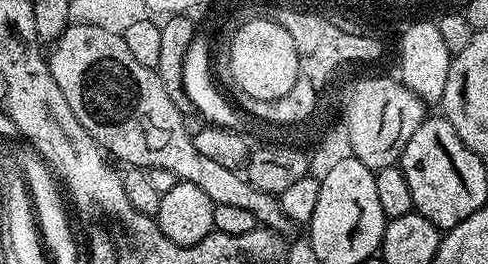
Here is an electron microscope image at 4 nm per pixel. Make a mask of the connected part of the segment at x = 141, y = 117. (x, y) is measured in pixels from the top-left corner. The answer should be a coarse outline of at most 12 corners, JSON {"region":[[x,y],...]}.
{"region":[[71,23],[51,74],[116,162],[292,232],[276,194],[197,151],[121,33]]}

